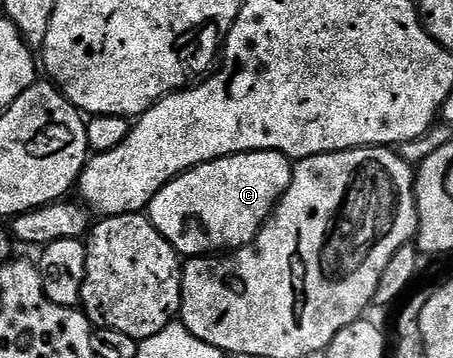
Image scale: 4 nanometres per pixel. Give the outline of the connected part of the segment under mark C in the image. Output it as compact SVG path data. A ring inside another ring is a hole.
M251 150L249 154L231 154L178 175L168 182L147 208L156 231L181 256L212 256L217 252L235 252L249 246L264 227L268 217L280 203L280 197L290 188L293 159L276 150Z

